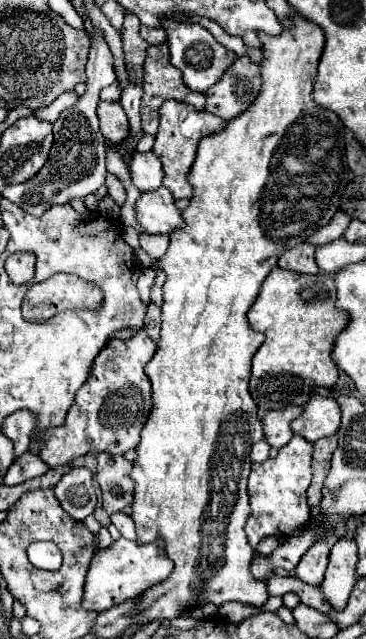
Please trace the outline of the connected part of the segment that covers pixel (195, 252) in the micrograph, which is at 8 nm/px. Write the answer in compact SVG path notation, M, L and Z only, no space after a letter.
M294 16L294 28L292 30L284 30L280 36L268 36L264 32L258 32L260 40L262 40L262 50L264 50L264 62L262 62L262 90L254 102L254 106L250 106L248 112L240 114L236 120L226 124L226 130L210 134L206 138L200 140L198 144L198 152L196 152L196 160L192 164L192 170L188 174L188 182L194 186L194 196L190 200L190 206L182 212L186 226L180 230L174 230L170 234L170 246L168 252L160 258L153 260L142 249L135 250L135 261L143 268L147 269L154 264L158 264L164 272L166 272L166 284L164 284L164 304L162 304L162 336L158 340L158 350L154 354L154 358L148 362L146 366L146 374L152 382L152 412L148 416L148 422L142 430L142 440L136 446L138 458L134 462L134 470L130 472L132 480L136 482L134 488L134 512L132 518L136 522L136 534L138 534L138 542L146 544L152 542L156 538L162 538L166 544L166 554L168 558L174 562L174 570L172 574L158 582L156 586L148 588L142 594L142 604L138 606L138 618L140 622L146 620L164 620L164 618L176 618L180 614L184 614L190 606L194 604L202 604L202 602L214 602L214 590L218 590L218 602L242 602L254 608L262 608L268 600L268 592L266 592L266 584L252 578L248 566L254 558L254 550L248 544L248 538L244 534L244 526L246 520L250 516L250 506L248 506L248 494L246 494L246 480L250 474L250 450L252 444L264 438L262 432L262 420L258 416L258 406L250 396L248 390L248 380L250 380L250 360L254 356L254 352L260 348L260 344L264 342L264 334L256 332L250 328L246 314L250 310L250 306L254 304L254 300L260 294L262 282L266 280L266 276L270 274L272 268L276 268L276 260L280 254L284 254L290 248L296 248L298 244L306 242L308 236L312 236L318 226L324 226L332 220L334 212L340 206L340 198L344 194L346 184L350 182L350 174L348 174L348 164L346 164L346 154L344 154L344 126L340 122L340 118L332 112L332 110L324 110L320 104L314 102L312 98L312 84L316 78L316 66L318 66L318 58L322 54L324 48L324 34L318 26L314 26L312 22L302 20L300 16Z

